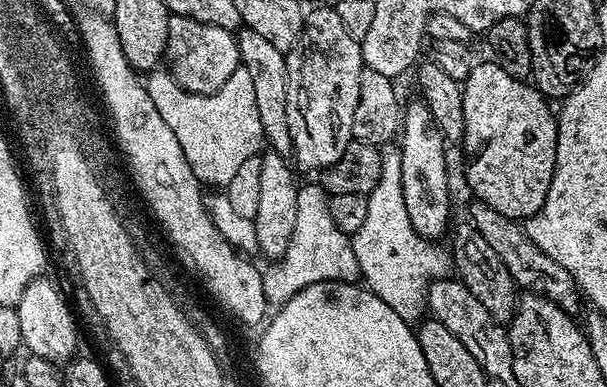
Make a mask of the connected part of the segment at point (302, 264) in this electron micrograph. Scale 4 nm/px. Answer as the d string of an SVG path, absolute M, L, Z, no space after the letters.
M299 185L296 196L296 228L292 228L292 240L282 257L271 261L267 270L261 271L262 287L267 303L280 308L296 292L321 282L357 283L360 278L356 264L356 252L350 243L351 235L344 233L332 220L328 195L321 185Z

